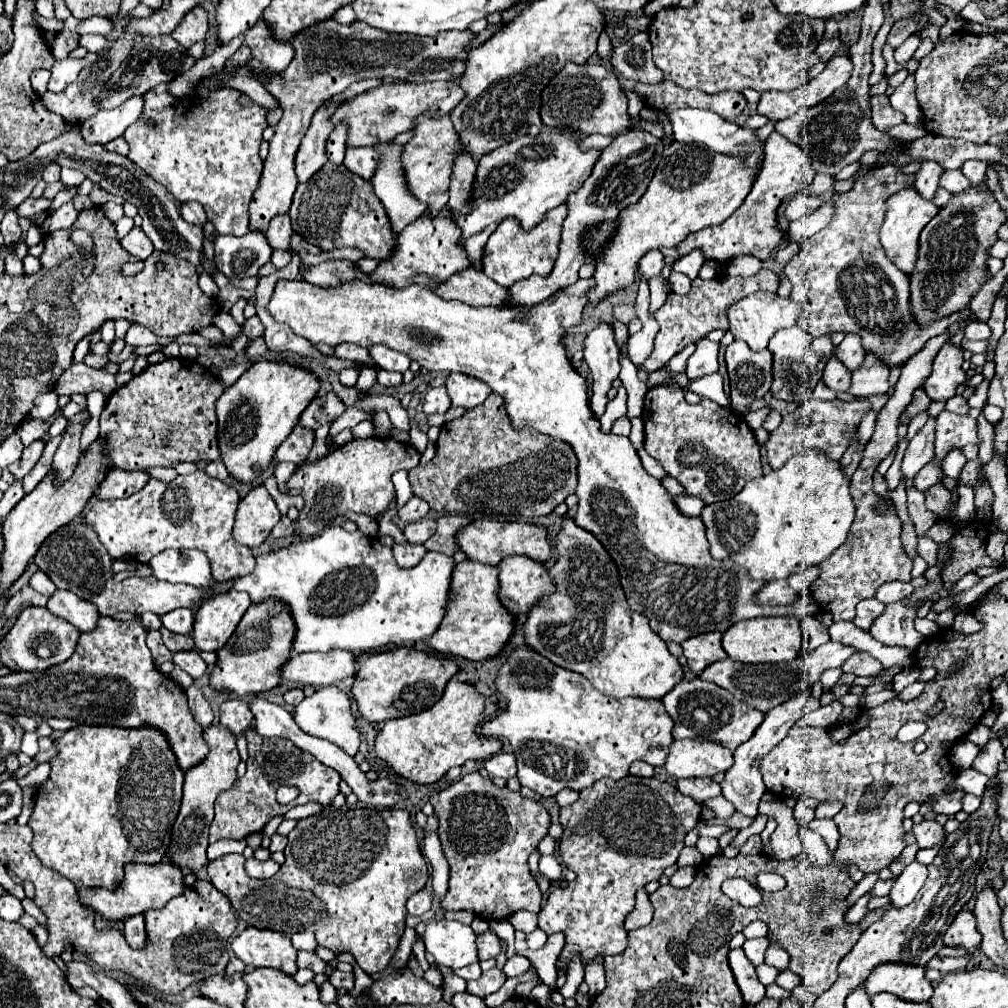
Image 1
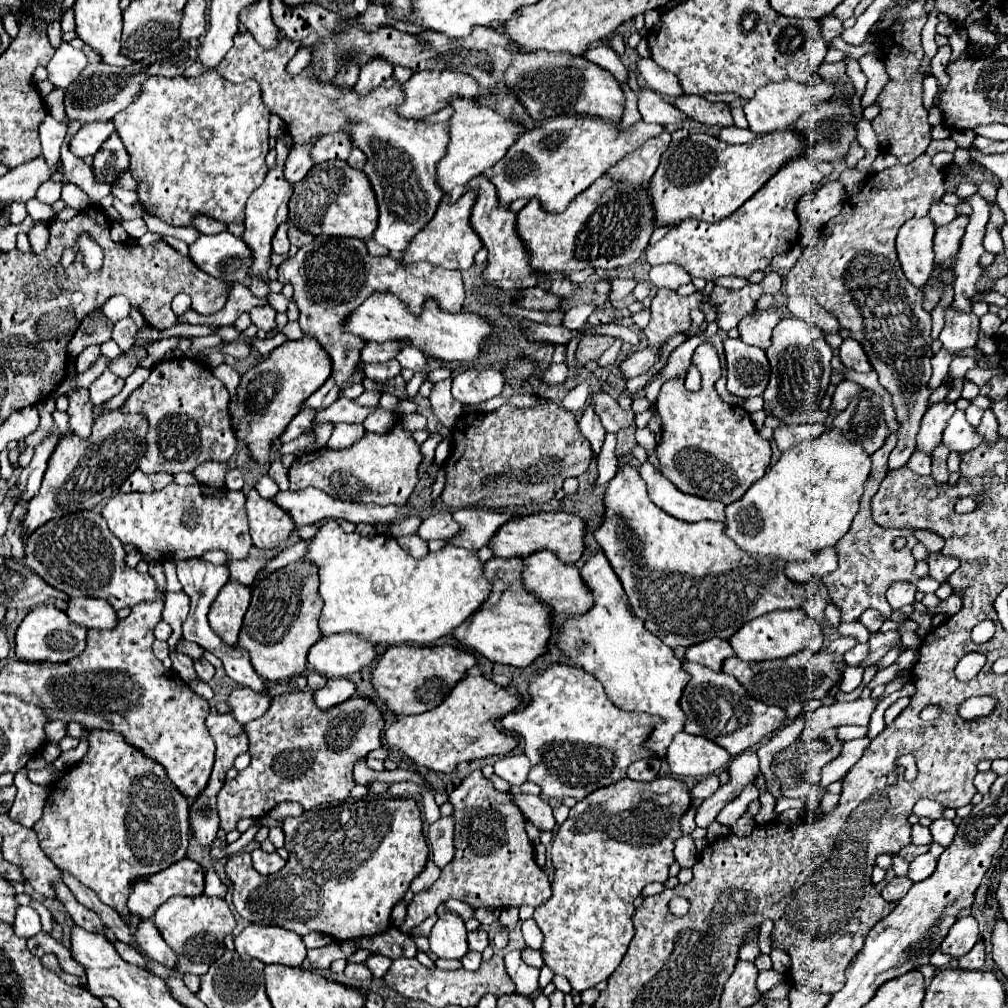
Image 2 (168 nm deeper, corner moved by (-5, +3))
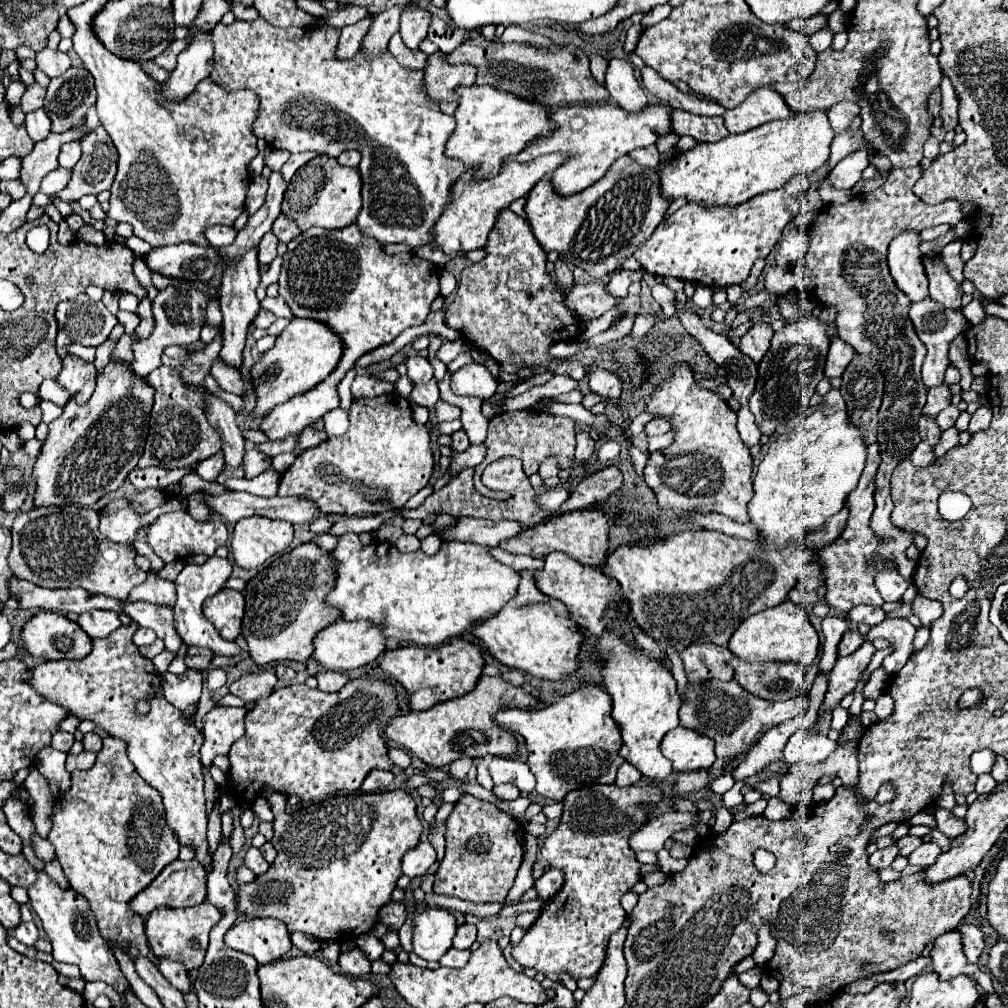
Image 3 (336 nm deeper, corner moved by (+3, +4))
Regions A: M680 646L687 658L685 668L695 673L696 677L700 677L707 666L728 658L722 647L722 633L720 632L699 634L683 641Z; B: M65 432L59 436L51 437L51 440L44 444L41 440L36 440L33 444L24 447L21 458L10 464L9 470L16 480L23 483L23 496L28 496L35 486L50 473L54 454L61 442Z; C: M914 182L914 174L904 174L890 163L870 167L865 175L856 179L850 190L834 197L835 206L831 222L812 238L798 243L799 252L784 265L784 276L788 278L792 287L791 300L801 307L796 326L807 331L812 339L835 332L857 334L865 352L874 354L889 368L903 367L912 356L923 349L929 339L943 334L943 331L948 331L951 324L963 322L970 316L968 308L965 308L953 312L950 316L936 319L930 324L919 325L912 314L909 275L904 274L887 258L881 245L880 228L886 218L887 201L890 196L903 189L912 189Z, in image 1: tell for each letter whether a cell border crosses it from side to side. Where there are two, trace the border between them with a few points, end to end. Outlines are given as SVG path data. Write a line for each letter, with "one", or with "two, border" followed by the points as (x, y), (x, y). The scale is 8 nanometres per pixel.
A: one
B: two, border (46, 444), (38, 460), (22, 480)
C: one

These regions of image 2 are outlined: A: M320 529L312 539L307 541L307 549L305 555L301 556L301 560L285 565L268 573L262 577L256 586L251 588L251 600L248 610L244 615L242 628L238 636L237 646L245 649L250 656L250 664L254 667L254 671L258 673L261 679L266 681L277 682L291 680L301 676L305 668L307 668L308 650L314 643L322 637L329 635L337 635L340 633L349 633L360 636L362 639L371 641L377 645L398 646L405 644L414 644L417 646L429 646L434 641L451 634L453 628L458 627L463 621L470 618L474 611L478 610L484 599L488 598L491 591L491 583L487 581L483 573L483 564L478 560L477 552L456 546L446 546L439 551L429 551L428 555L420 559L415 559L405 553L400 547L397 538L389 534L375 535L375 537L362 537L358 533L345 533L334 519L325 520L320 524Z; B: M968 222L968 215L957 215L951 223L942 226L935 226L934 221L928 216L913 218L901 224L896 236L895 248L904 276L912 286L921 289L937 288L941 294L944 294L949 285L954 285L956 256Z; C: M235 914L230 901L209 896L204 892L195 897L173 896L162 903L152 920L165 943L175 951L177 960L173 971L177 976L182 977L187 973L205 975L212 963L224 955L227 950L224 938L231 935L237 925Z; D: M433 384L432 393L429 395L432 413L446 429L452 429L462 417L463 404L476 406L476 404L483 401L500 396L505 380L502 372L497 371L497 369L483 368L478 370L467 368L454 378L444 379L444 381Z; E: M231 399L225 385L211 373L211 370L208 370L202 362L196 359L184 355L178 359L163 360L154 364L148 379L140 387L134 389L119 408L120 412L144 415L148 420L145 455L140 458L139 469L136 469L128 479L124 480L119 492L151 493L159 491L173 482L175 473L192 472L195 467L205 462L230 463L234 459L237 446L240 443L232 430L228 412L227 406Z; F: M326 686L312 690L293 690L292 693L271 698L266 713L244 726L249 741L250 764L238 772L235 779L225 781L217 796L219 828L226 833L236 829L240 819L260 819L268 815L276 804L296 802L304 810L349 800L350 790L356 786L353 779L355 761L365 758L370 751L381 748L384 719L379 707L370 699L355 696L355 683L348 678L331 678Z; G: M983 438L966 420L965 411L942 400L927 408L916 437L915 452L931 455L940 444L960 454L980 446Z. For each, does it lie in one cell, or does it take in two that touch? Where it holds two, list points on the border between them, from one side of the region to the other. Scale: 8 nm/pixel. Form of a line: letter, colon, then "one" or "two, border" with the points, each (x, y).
A: two, border (300, 561), (310, 563), (316, 569), (317, 593), (322, 600), (318, 617), (322, 636)
B: two, border (935, 226), (932, 238), (933, 267), (922, 285), (923, 288)
C: one
D: two, border (453, 378), (450, 383), (451, 395), (462, 404)
E: two, border (139, 469), (146, 473), (162, 471), (172, 474)
F: two, border (313, 692), (313, 702), (321, 710), (336, 706), (340, 702), (354, 696)
G: two, border (957, 409), (941, 432), (942, 443)

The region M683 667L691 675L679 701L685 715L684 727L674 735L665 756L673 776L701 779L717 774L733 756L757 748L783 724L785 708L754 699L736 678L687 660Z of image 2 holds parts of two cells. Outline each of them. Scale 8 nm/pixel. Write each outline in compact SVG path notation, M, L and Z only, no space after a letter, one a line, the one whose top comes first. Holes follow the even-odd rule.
M687 660L683 662L683 667L691 675L679 701L679 707L685 715L684 732L706 737L728 751L731 756L736 756L742 751L757 748L783 724L785 708L754 699L736 678Z
M682 730L674 735L665 758L673 776L701 779L724 769L733 756L714 741Z

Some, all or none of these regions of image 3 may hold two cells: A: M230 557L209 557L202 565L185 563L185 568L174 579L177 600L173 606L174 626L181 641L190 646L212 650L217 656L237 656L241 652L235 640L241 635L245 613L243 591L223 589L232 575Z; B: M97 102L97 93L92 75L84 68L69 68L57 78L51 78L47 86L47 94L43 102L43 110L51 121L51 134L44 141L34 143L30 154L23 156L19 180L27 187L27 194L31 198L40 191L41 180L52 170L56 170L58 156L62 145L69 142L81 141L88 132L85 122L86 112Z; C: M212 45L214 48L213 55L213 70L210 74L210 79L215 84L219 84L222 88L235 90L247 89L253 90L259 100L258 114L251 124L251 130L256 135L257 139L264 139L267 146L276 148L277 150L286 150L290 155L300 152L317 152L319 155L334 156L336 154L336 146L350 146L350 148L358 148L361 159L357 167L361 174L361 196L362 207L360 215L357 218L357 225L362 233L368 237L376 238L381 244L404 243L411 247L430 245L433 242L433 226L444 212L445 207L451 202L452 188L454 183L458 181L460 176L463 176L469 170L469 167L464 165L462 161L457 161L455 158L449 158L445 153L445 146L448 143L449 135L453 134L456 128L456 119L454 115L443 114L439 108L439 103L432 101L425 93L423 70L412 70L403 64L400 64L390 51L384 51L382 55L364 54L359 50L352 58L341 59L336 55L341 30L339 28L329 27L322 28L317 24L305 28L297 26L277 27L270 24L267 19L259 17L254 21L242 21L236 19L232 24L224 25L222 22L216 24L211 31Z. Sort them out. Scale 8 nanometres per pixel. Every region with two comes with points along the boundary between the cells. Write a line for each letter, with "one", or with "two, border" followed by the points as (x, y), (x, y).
A: two, border (223, 589), (213, 593), (202, 603), (202, 612), (222, 637), (234, 641)
B: two, border (82, 126), (79, 125), (65, 131), (51, 133)
C: one

